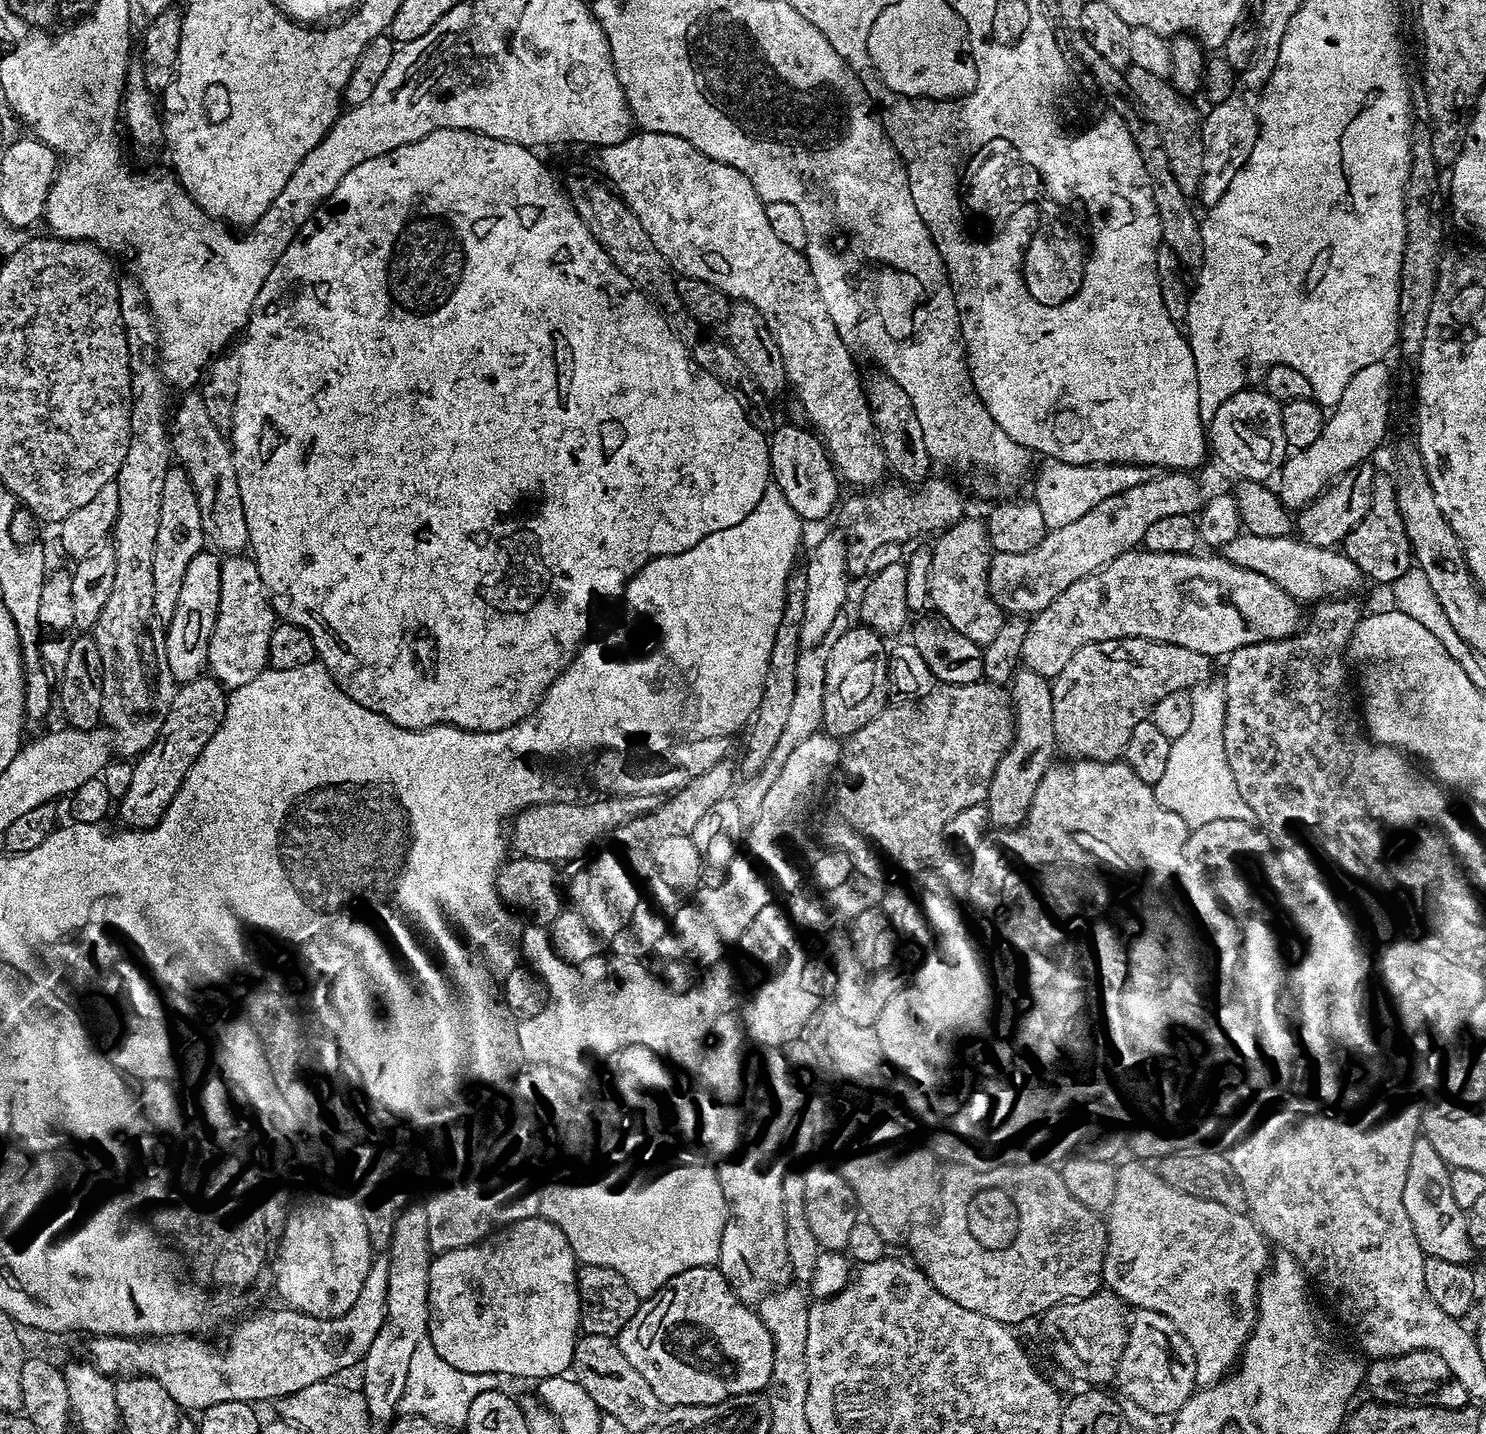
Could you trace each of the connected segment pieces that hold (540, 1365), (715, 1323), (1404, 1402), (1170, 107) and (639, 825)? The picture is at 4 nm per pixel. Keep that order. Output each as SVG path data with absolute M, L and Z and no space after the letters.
M539 1215L520 1220L517 1224L497 1231L478 1244L471 1244L458 1250L441 1252L435 1257L430 1266L430 1298L428 1299L428 1334L427 1339L438 1350L444 1363L462 1370L466 1374L491 1374L497 1378L503 1376L521 1376L524 1380L539 1382L551 1376L563 1376L571 1369L572 1355L576 1349L580 1327L580 1288L576 1285L578 1261L572 1252L570 1242L558 1226Z
M709 1266L706 1268L695 1268L686 1270L678 1274L668 1285L656 1295L647 1297L641 1303L639 1310L626 1322L626 1326L620 1331L618 1343L622 1354L626 1354L626 1362L650 1382L650 1390L658 1394L661 1405L673 1408L674 1406L702 1406L703 1404L717 1404L723 1400L729 1400L735 1396L744 1394L763 1393L772 1380L772 1371L774 1370L775 1342L772 1339L771 1331L763 1324L759 1311L755 1307L744 1304L736 1296L735 1290L726 1282L726 1278L721 1274L719 1267Z
M1405 1352L1403 1356L1373 1359L1366 1368L1366 1388L1381 1404L1425 1408L1467 1408L1470 1404L1466 1390L1453 1380L1450 1366L1434 1352Z
M1129 64L1122 72L1122 84L1128 87L1130 95L1136 99L1140 112L1145 116L1147 123L1152 125L1154 130L1161 135L1162 148L1167 152L1167 161L1170 164L1170 171L1174 180L1178 182L1179 189L1184 195L1192 196L1199 191L1200 167L1202 166L1202 134L1200 125L1202 123L1201 113L1196 113L1196 108L1191 104L1189 97L1181 93L1169 79L1158 74L1150 74L1148 70L1142 70L1142 66Z
M724 759L709 772L694 778L686 783L684 787L675 791L664 803L653 812L648 812L644 816L637 816L628 824L617 829L614 838L617 839L620 848L619 853L627 865L629 871L636 876L639 874L649 874L653 871L651 853L654 845L662 842L663 839L674 838L675 835L691 836L695 826L698 826L699 819L710 810L715 803L729 797L732 782L736 775L736 764L733 759Z

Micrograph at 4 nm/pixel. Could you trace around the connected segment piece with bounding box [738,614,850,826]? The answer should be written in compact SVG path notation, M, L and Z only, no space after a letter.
M841 614L834 618L834 626L826 630L826 638L818 642L818 646L805 648L798 658L798 674L796 675L796 685L794 686L794 703L790 709L790 715L782 733L782 739L774 746L770 758L766 758L766 766L756 772L755 776L747 781L748 785L744 788L744 793L738 796L742 818L745 825L751 826L760 816L762 802L766 799L766 794L770 791L770 786L778 779L778 774L782 774L782 766L786 766L786 761L790 754L798 747L798 742L806 742L816 732L821 731L824 719L822 718L822 698L826 692L826 658L830 658L830 650L842 634L846 634L850 627L847 615Z

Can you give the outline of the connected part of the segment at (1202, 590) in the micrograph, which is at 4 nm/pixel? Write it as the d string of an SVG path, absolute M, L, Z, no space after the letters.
M1133 550L1122 554L1118 558L1114 558L1114 562L1110 562L1101 568L1099 572L1091 572L1086 578L1078 578L1078 582L1074 582L1074 586L1066 586L1066 590L1062 590L1062 594L1058 598L1054 598L1054 602L1050 602L1050 606L1046 606L1035 617L1035 624L1029 627L1026 638L1022 642L1022 650L1020 651L1020 659L1023 667L1029 672L1038 674L1045 678L1054 678L1062 670L1062 666L1066 666L1066 662L1070 662L1070 658L1074 658L1074 654L1082 646L1093 644L1099 640L1117 640L1118 638L1146 638L1147 640L1159 640L1166 644L1177 644L1186 650L1194 650L1198 654L1209 658L1227 657L1234 650L1238 650L1247 644L1256 644L1259 640L1283 640L1286 636L1295 636L1300 624L1300 608L1301 605L1286 590L1282 590L1282 586L1278 586L1274 582L1270 582L1270 578L1258 574L1249 568L1238 566L1234 562L1224 559L1220 554L1208 554L1212 556L1200 556L1201 554L1189 554L1186 552L1149 552L1147 550Z

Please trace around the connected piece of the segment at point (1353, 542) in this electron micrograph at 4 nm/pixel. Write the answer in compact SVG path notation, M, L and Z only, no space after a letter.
M1377 475L1370 510L1344 539L1342 551L1360 567L1361 573L1380 584L1391 586L1396 579L1414 567L1412 543L1408 540L1406 526L1402 522L1402 514L1398 510L1398 494L1396 482L1391 475Z

